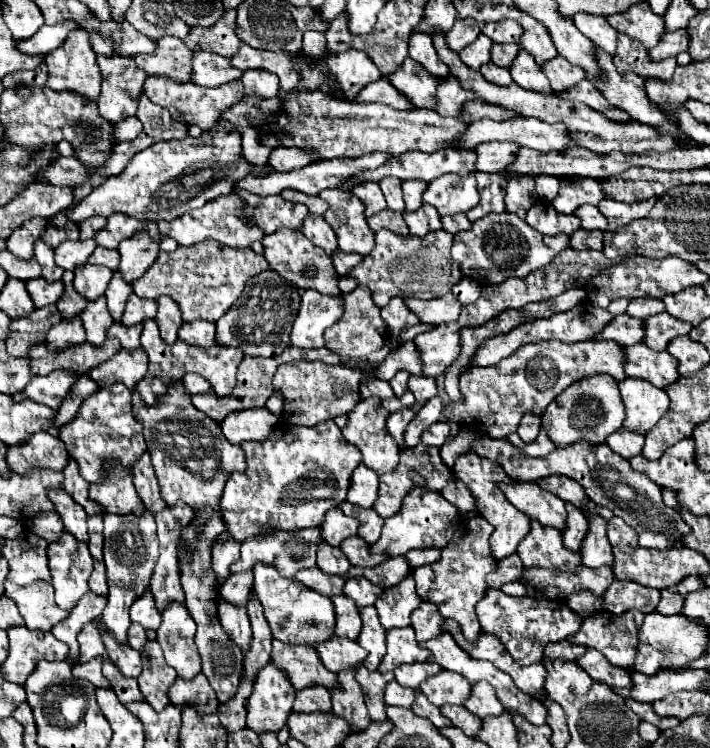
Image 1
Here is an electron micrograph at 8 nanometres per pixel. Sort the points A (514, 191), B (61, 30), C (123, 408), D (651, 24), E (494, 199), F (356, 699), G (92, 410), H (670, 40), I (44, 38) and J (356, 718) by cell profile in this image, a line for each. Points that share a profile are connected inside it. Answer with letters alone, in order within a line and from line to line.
A
B I
C G
D
E
F J
H

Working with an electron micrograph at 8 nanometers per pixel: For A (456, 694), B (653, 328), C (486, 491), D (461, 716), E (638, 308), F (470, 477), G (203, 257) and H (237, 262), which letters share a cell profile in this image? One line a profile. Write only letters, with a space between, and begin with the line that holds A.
A
B
C F
D
E
G H

